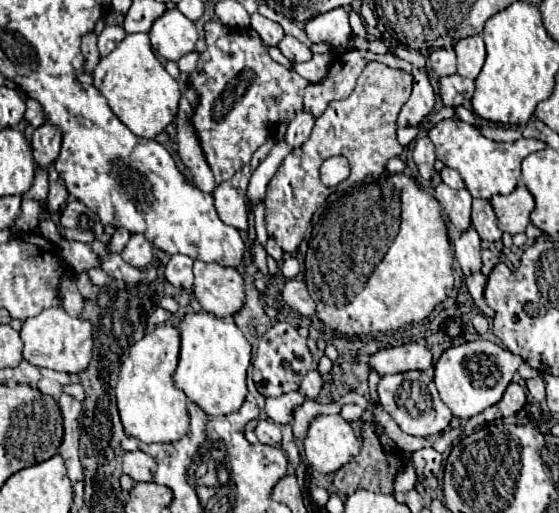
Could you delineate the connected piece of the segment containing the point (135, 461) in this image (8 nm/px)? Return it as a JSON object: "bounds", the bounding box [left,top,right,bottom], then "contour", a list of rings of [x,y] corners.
{"bounds":[123,451,155,481],"contour":[[[143,451],[123,455],[123,473],[127,473],[133,481],[151,481],[155,469],[155,459]]]}

